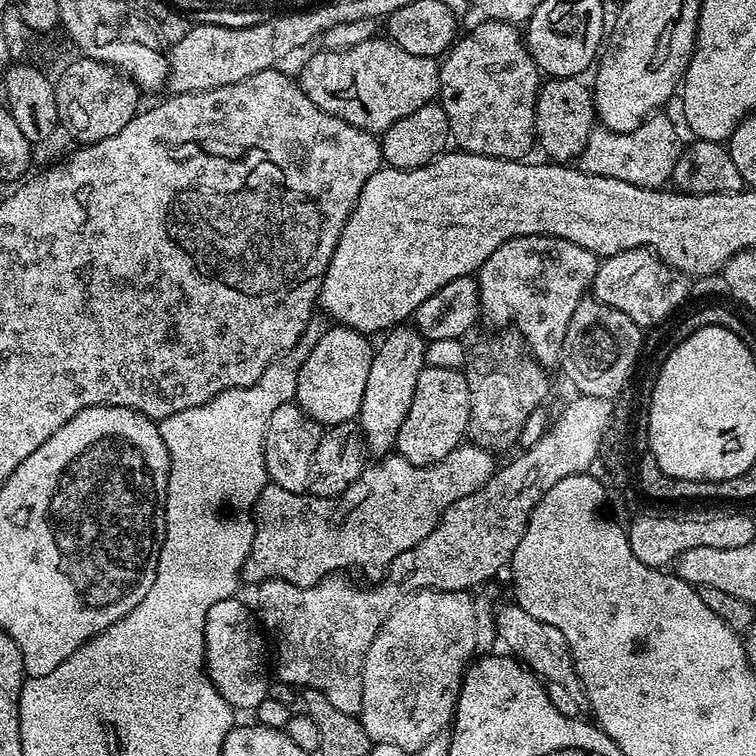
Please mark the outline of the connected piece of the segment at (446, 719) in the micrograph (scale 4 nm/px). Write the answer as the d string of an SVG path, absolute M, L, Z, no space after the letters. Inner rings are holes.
M411 592L382 622L360 668L362 704L358 719L373 744L402 746L402 750L413 752L451 725L460 685L476 648L476 604L470 597L468 592Z

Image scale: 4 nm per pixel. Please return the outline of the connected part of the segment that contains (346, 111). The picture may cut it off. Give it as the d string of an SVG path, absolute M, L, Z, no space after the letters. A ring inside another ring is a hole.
M481 19L477 28L461 35L443 57L440 68L433 57L408 54L387 37L371 37L349 48L319 50L304 64L298 75L300 88L326 114L342 118L355 128L373 134L382 134L398 118L404 118L414 110L431 103L440 86L439 99L448 111L448 130L457 149L490 158L524 160L527 152L534 148L536 140L536 99L540 93L542 73L530 54L525 37L517 25L506 20Z

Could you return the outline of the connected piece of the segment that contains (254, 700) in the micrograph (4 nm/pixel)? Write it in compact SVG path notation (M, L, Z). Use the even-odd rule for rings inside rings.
M239 597L222 599L207 611L207 626L204 628L205 640L205 671L211 678L212 684L222 694L226 702L236 709L255 711L255 708L268 697L268 686L270 683L270 672L266 670L266 658L268 659L268 648L263 631L259 626L255 611L240 601Z

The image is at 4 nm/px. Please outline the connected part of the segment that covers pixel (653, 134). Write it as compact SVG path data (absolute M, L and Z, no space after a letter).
M653 114L632 132L610 132L603 126L593 127L590 138L586 142L586 150L582 150L578 166L583 172L596 172L600 176L618 178L622 182L642 184L645 186L664 186L672 176L676 163L681 163L680 136L672 125L672 120L665 114Z

